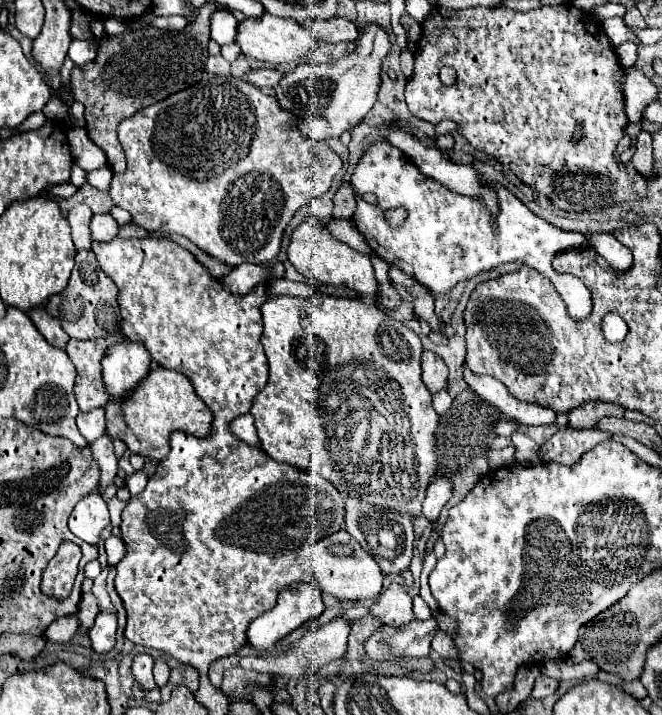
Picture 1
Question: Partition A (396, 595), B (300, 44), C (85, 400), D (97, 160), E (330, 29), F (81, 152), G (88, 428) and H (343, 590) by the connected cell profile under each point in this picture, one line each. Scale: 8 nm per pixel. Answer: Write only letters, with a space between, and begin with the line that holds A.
A
B
C
D F
E
G
H

